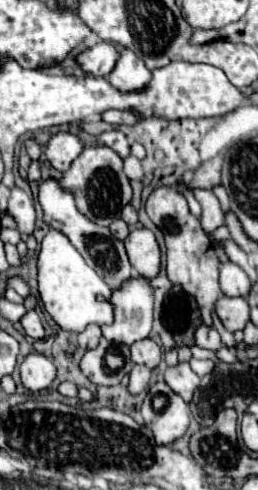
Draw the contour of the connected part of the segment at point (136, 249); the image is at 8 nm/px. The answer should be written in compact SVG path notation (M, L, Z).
M135 228L129 232L125 240L125 248L129 254L129 260L133 268L145 276L145 278L155 278L161 268L161 250L155 240L155 234L147 228Z

